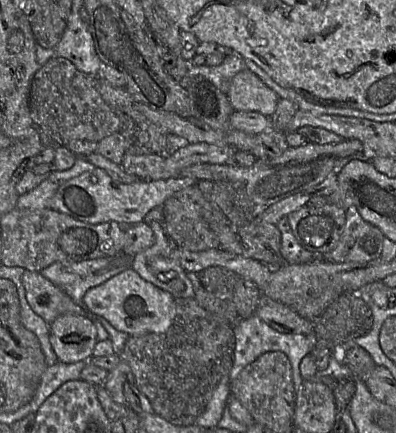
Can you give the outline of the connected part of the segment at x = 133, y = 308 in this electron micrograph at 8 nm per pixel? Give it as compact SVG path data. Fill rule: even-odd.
M127 268L104 283L90 288L83 297L85 308L97 317L103 317L115 329L131 336L148 333L163 333L172 324L175 298L150 282L145 281L135 270Z

